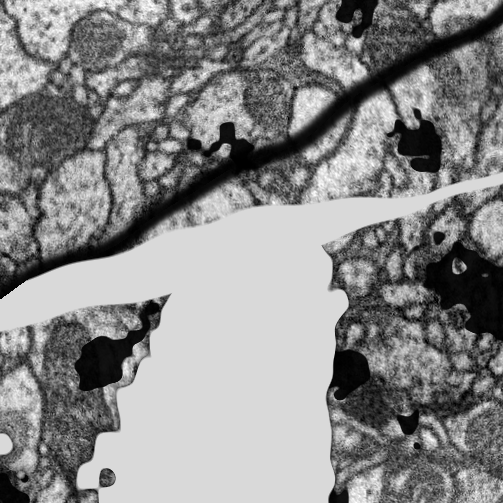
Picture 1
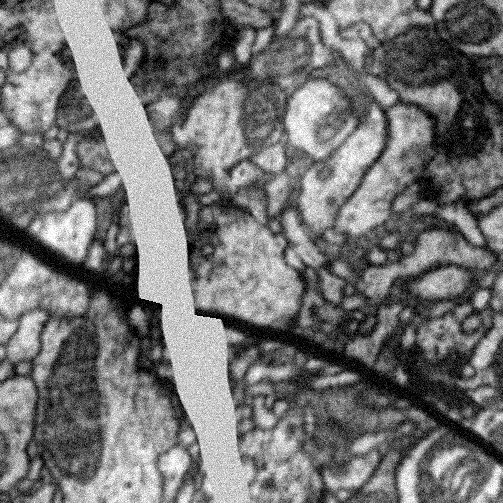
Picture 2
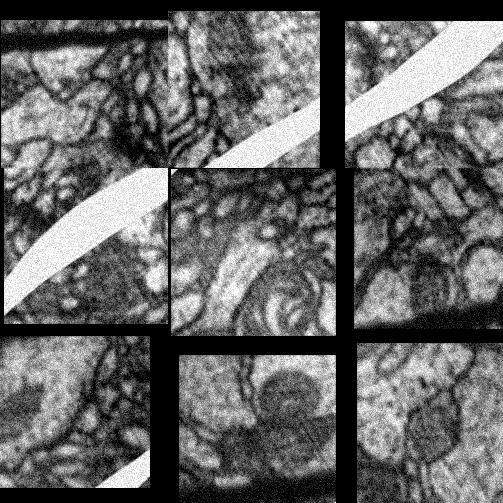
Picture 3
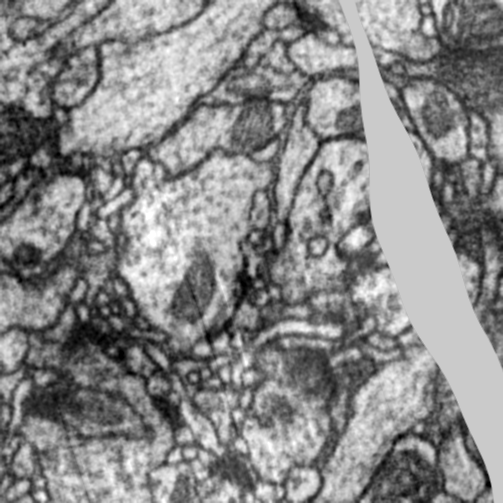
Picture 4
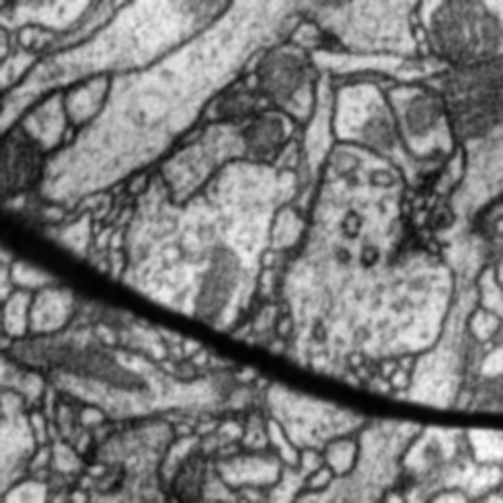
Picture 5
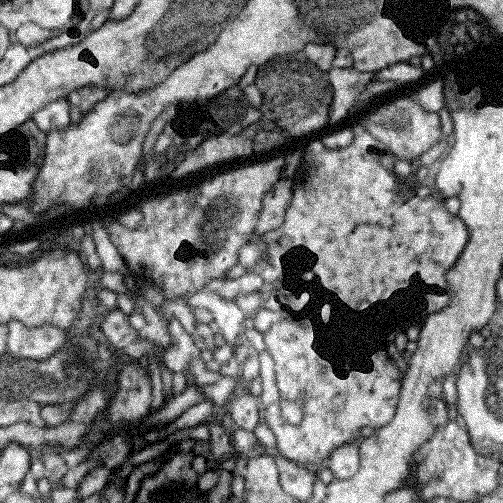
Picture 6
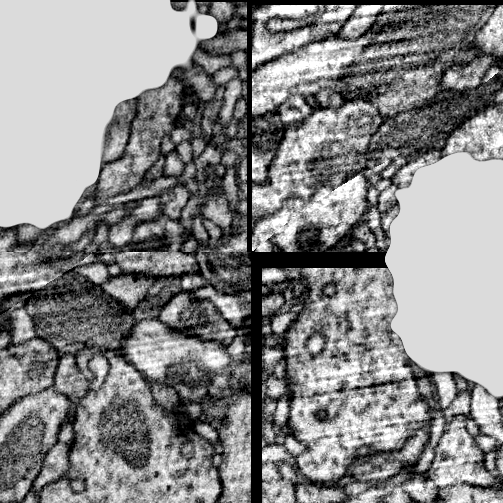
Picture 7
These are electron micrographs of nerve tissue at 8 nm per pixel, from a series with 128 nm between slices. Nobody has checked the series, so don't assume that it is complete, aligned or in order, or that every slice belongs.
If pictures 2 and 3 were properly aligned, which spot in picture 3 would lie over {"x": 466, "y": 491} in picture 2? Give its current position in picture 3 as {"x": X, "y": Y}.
{"x": 284, "y": 329}

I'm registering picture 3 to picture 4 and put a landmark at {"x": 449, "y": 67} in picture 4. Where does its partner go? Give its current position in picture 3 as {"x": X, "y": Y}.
{"x": 261, "y": 437}

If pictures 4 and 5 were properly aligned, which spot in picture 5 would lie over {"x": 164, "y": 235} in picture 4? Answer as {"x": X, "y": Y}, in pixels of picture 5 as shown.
{"x": 177, "y": 253}

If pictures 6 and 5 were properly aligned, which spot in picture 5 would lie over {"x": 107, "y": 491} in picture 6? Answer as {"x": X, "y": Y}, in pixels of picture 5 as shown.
{"x": 108, "y": 476}

